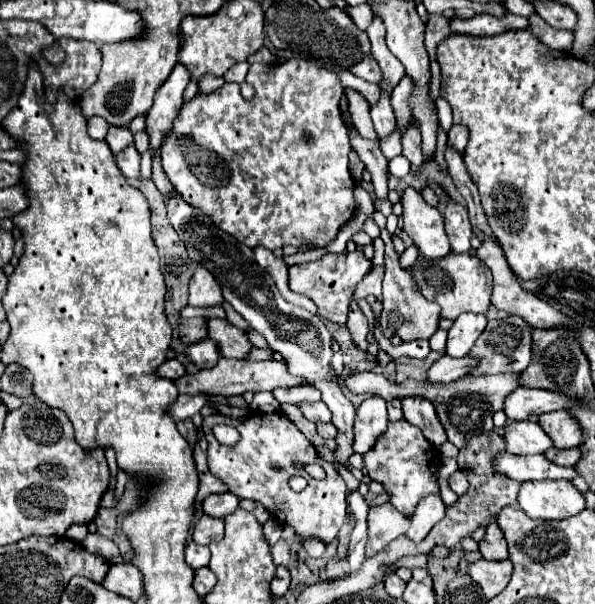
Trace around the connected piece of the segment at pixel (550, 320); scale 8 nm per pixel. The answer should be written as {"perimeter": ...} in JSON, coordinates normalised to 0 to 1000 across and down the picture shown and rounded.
{"perimeter":[[[813,394],[813,404],[803,411],[800,424],[807,430],[813,430],[813,437],[827,447],[827,457],[830,457],[830,480],[827,480],[827,507],[834,507],[837,513],[847,513],[854,520],[867,520],[867,523],[877,523],[891,540],[897,543],[938,543],[938,540],[961,540],[965,530],[958,530],[955,523],[948,523],[945,517],[931,513],[924,503],[918,503],[914,497],[904,497],[904,490],[884,483],[874,477],[874,470],[867,467],[850,427],[847,427],[847,417],[844,411],[837,411],[837,404],[824,394]]]}

